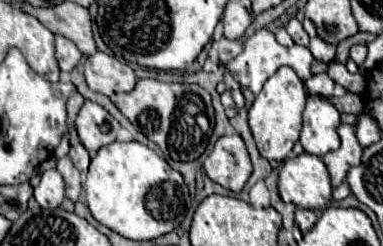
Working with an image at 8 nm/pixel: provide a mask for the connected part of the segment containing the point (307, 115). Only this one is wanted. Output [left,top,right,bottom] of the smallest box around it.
[300,95,340,155]

